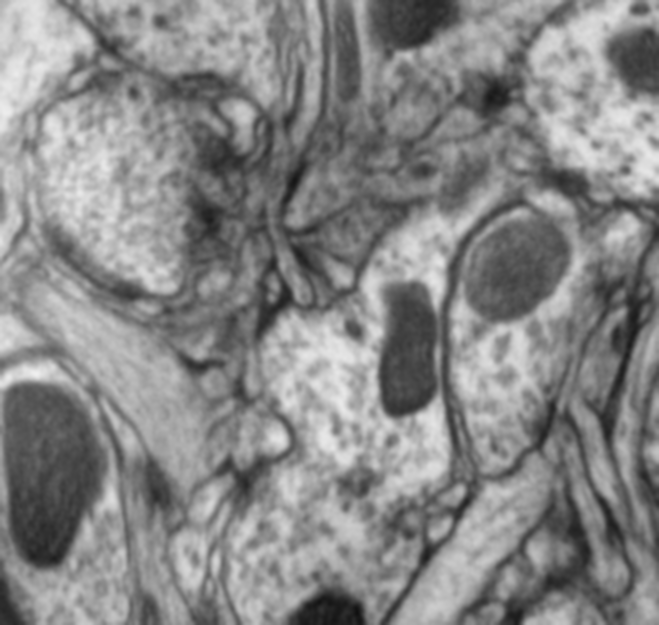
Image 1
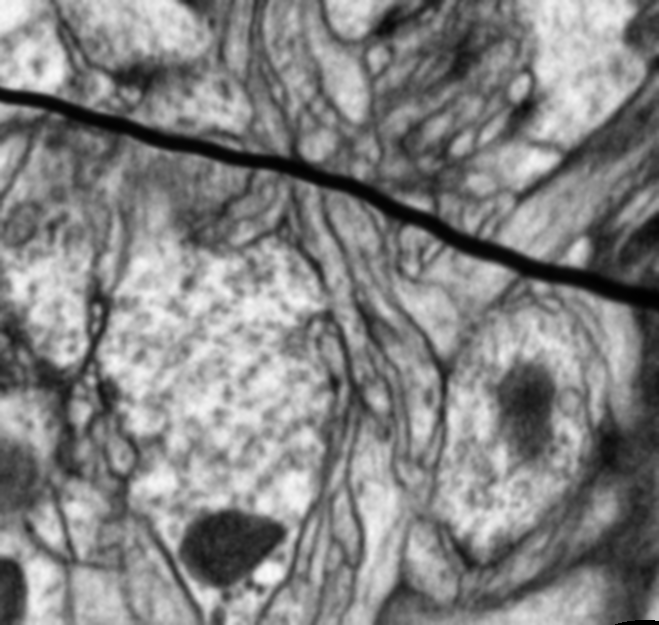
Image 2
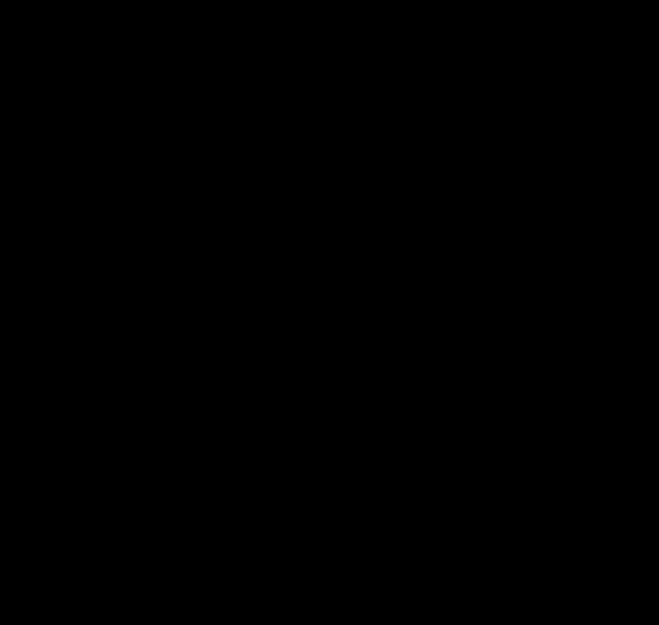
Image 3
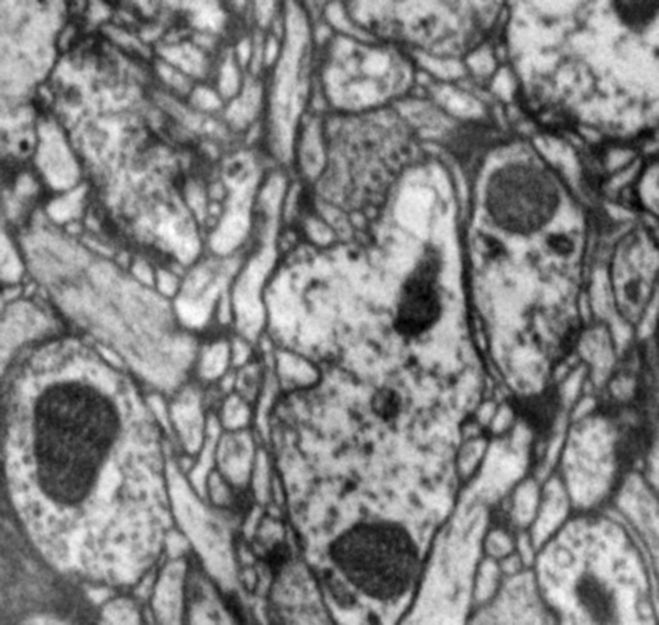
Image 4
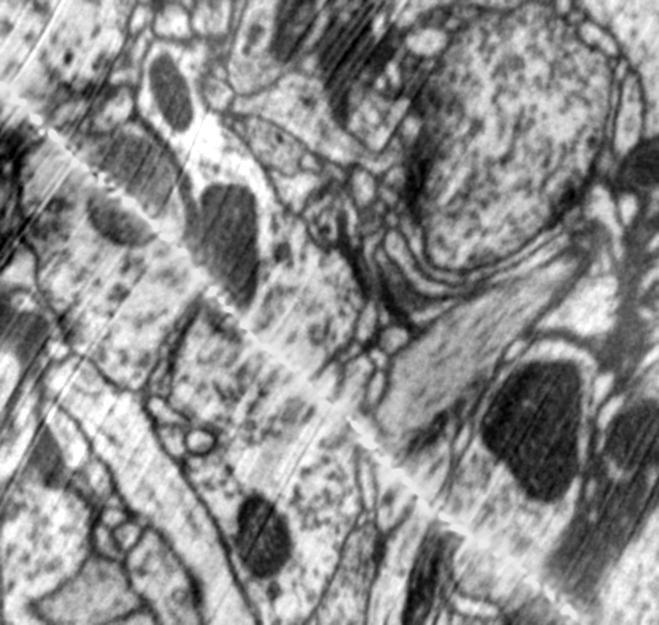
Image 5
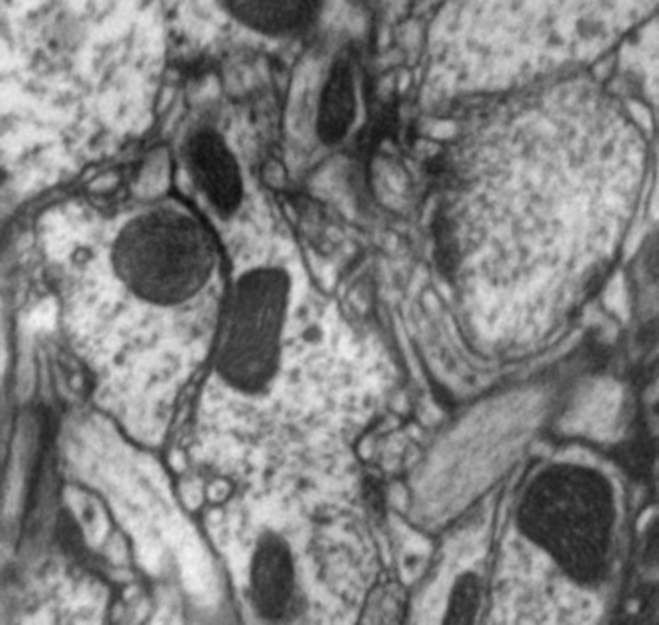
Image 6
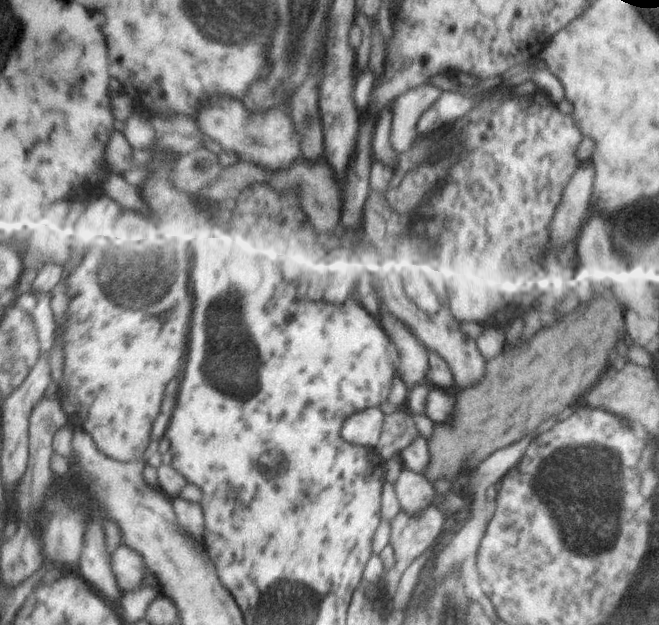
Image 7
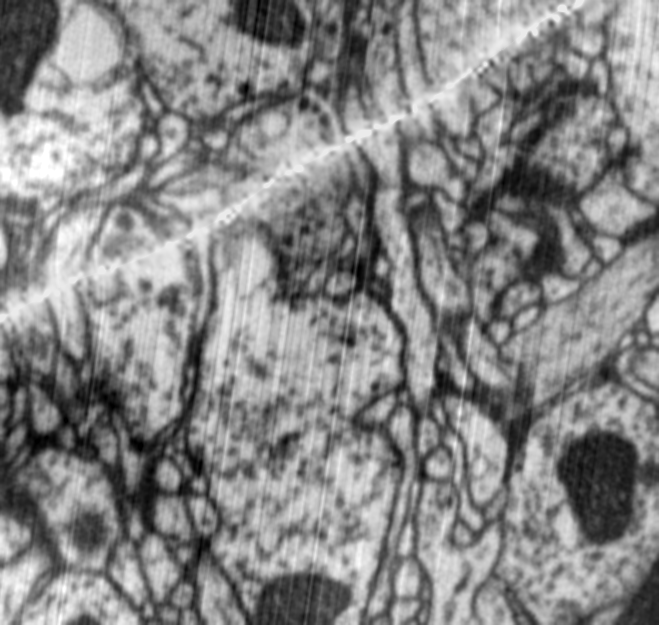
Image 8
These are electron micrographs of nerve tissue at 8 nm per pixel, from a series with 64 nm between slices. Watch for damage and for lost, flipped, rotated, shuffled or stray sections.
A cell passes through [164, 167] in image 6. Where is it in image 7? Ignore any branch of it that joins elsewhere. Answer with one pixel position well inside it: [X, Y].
[102, 216]

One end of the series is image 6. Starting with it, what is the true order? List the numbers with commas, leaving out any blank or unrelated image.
6, 5, 1, 7, 4, 8, 2

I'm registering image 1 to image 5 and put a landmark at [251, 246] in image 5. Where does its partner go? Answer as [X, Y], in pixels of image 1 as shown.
[387, 338]

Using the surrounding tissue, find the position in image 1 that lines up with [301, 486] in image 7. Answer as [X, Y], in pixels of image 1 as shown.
[319, 505]

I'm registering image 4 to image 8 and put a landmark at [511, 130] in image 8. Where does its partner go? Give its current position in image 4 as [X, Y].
[154, 86]

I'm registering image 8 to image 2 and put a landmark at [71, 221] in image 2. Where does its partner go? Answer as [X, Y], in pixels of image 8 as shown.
[163, 282]

